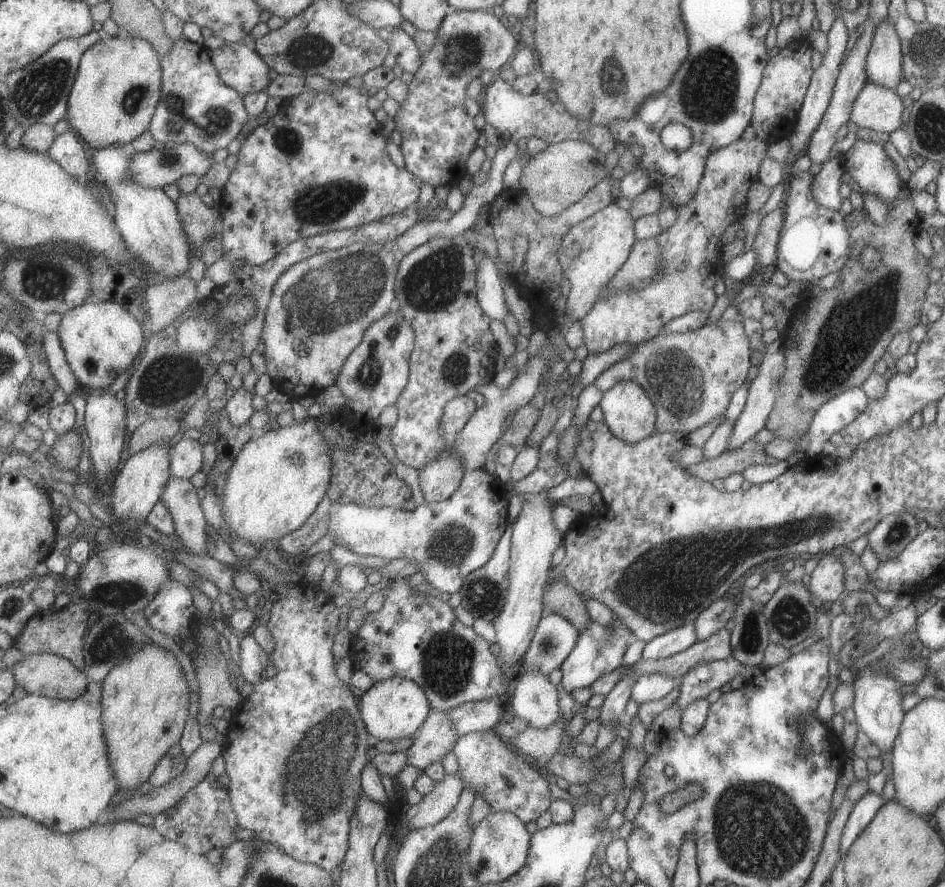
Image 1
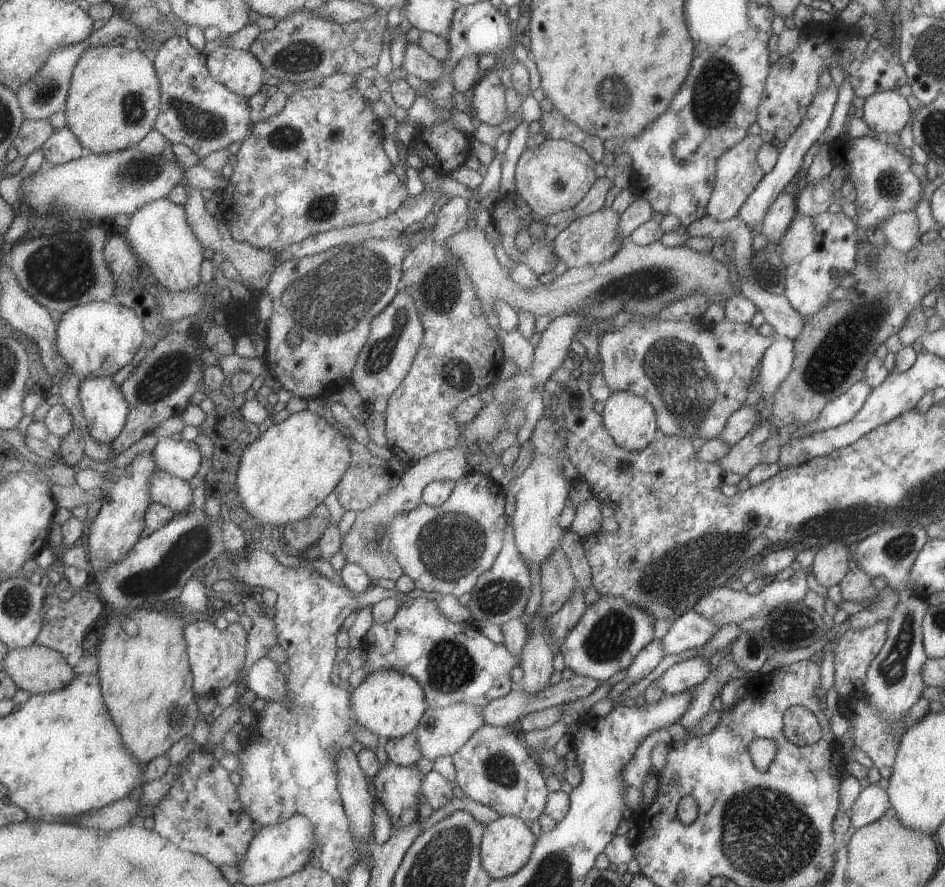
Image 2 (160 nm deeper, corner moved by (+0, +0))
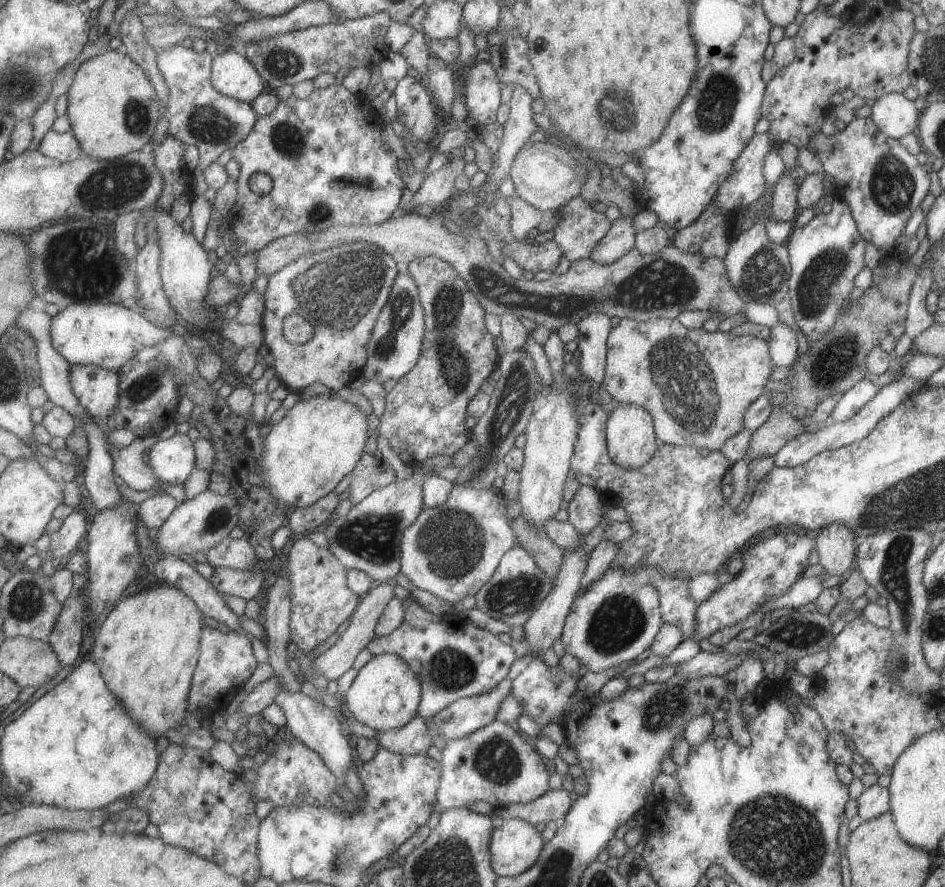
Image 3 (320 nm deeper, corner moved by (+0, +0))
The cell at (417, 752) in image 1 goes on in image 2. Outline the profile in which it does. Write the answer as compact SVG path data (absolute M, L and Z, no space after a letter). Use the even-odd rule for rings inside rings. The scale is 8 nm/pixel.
M458 702L436 709L426 708L415 728L418 748L422 756L429 760L437 756L451 756L465 744L473 732L483 725L484 718L480 708L475 705Z

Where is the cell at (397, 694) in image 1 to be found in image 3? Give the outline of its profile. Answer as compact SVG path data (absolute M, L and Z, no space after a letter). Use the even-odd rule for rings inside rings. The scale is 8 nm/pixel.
M396 654L372 655L356 670L351 686L344 694L344 703L351 716L374 731L400 729L417 715L420 701L420 684L417 675Z

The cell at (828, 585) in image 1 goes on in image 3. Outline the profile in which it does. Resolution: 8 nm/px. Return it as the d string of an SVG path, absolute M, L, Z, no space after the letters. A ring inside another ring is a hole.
M833 521L820 528L814 536L818 563L828 575L840 575L854 566L856 541L852 530L843 521Z

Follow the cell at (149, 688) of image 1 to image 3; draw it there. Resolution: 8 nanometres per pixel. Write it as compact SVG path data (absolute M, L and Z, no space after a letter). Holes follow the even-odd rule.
M159 583L125 597L98 627L92 648L94 661L100 666L109 688L121 699L129 714L156 737L167 735L171 729L181 726L183 717L190 713L188 700L200 661L205 617L200 606L182 588L171 583Z

